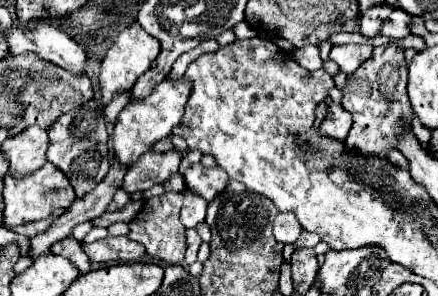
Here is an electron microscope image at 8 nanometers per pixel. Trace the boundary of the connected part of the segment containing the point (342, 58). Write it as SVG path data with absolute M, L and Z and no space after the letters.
M333 45L329 57L337 63L339 71L353 73L367 57L371 57L373 47L371 45Z

